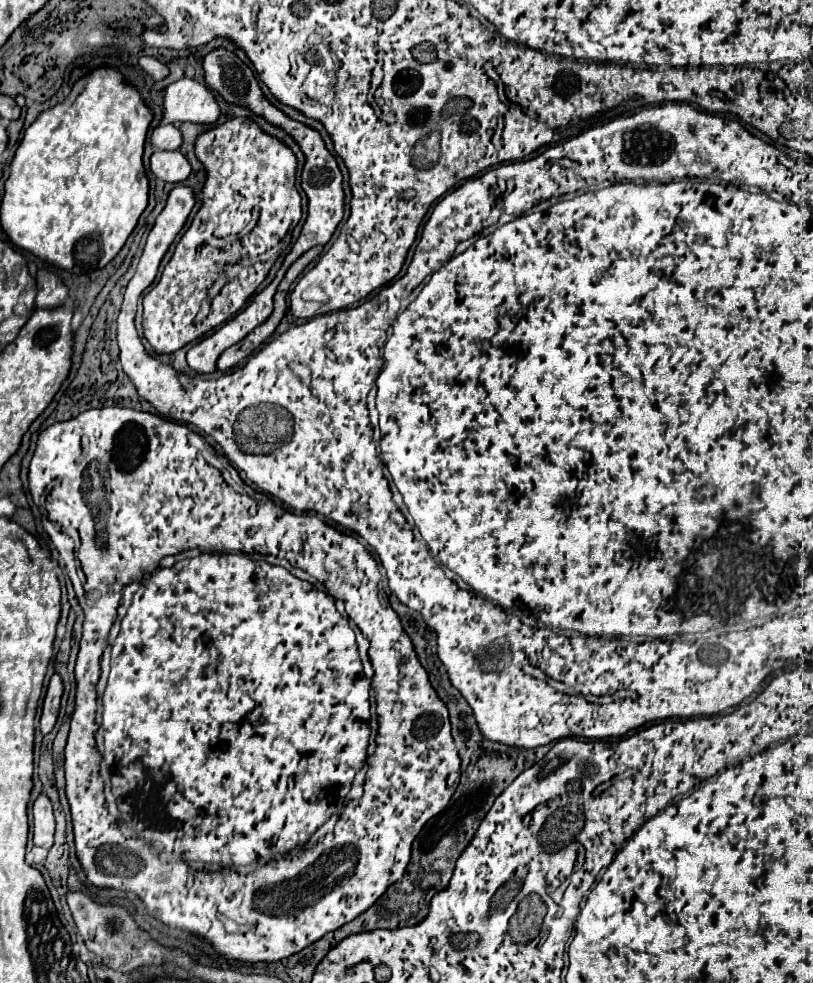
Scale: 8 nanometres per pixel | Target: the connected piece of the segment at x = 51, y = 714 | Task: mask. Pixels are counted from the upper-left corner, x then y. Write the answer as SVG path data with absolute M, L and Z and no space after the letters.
M54 674L50 678L48 684L48 692L44 698L44 706L42 706L42 716L40 716L40 732L46 736L58 718L58 710L60 710L60 698L62 698L62 680L58 674Z

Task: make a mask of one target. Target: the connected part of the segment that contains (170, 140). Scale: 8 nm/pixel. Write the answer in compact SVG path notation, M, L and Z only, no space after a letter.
M160 124L150 138L150 144L154 150L178 150L182 144L180 130L172 124Z

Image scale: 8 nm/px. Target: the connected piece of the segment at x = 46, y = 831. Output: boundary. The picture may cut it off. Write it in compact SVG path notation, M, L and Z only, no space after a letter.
M44 792L38 794L38 798L34 800L32 816L34 816L34 844L50 848L54 842L54 816L50 798Z

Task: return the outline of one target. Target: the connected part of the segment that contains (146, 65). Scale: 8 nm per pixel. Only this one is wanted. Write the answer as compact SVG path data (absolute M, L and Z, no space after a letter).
M142 56L142 58L140 58L140 68L142 68L148 76L152 76L154 80L162 80L162 78L168 74L168 68L166 68L160 60L156 60L156 58L152 58L152 56Z

